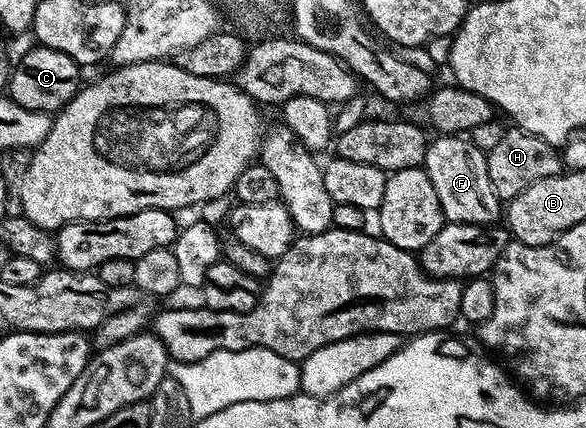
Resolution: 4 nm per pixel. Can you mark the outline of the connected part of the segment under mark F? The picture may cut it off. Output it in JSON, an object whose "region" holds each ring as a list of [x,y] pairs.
{"region":[[[438,135],[431,138],[426,144],[424,169],[428,173],[428,181],[432,181],[432,189],[436,189],[445,222],[484,227],[497,224],[503,218],[504,203],[499,199],[496,189],[492,189],[486,152],[476,149],[469,138],[461,135]]]}

